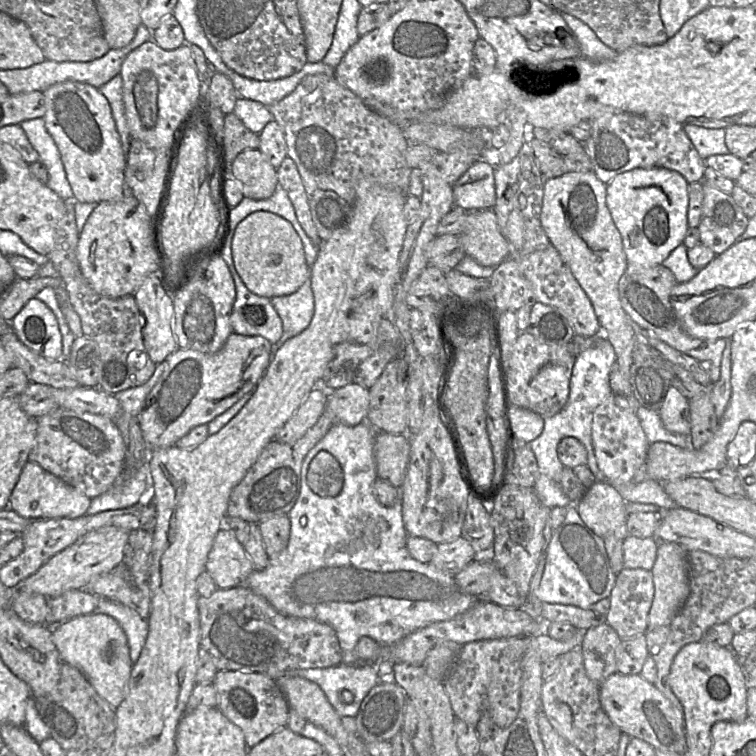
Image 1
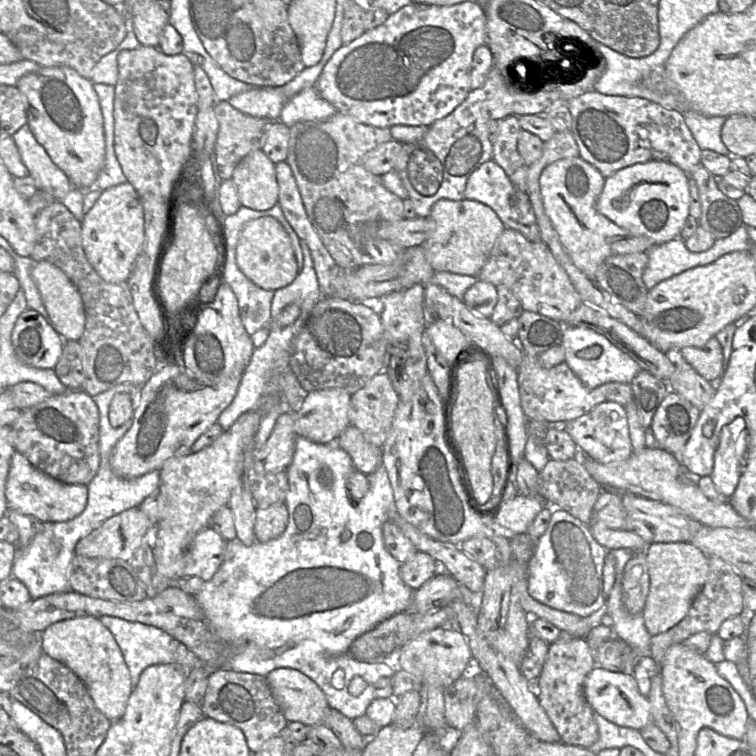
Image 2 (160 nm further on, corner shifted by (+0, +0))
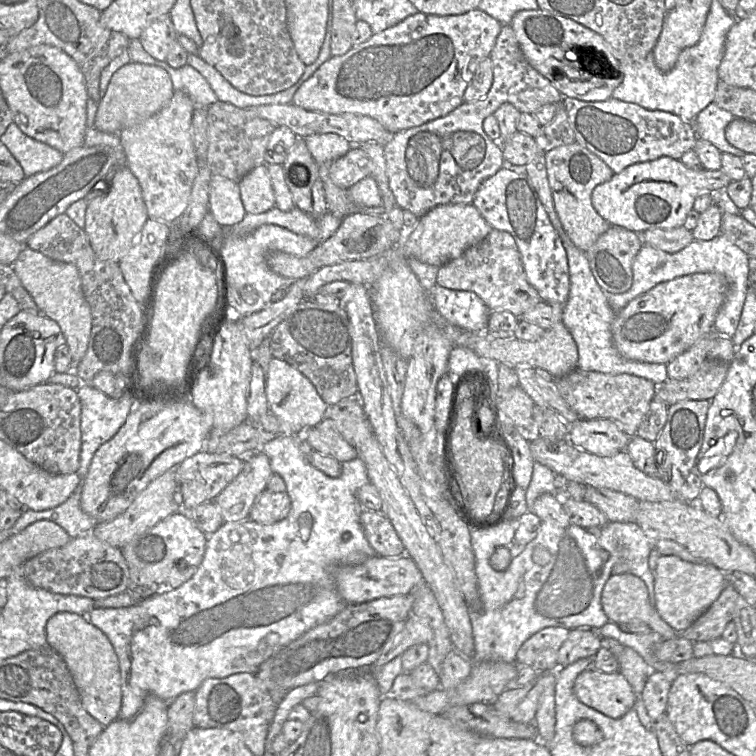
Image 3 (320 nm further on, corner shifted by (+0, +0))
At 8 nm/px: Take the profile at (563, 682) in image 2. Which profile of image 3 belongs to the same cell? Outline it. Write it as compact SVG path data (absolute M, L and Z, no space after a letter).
M574 628L561 645L556 668L565 667L581 658L594 657L602 645L602 638L597 630L590 628Z

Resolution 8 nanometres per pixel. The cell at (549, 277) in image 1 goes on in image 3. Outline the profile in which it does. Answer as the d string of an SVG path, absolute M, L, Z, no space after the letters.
M492 229L478 244L438 268L436 284L475 292L490 311L508 310L518 318L541 302L537 290L528 282L514 238L506 231Z

